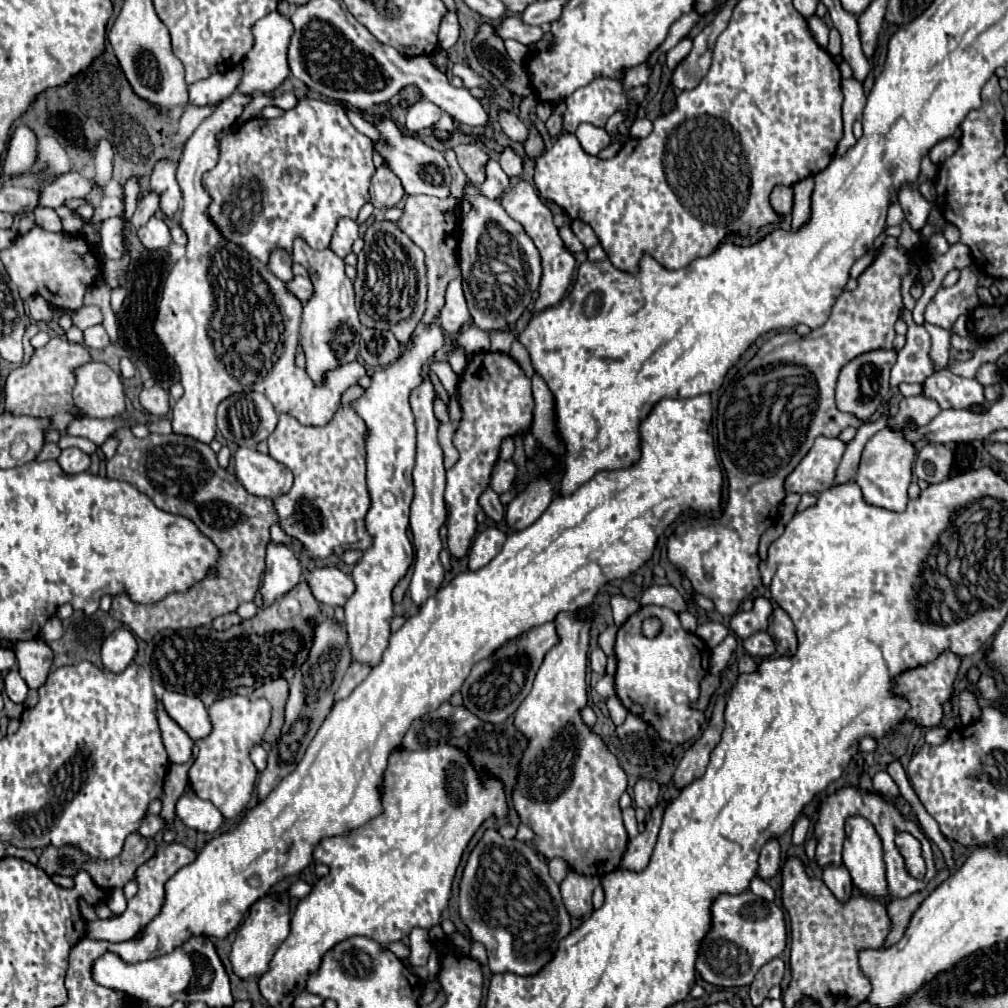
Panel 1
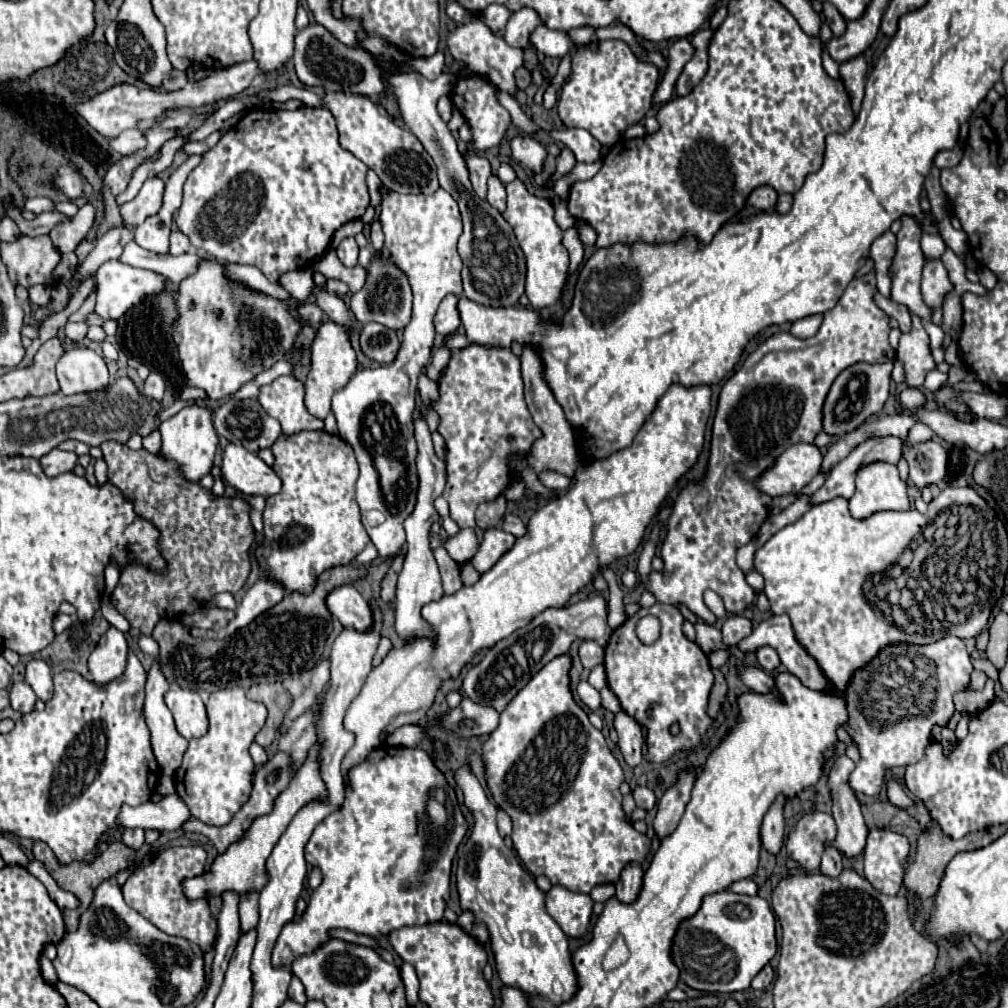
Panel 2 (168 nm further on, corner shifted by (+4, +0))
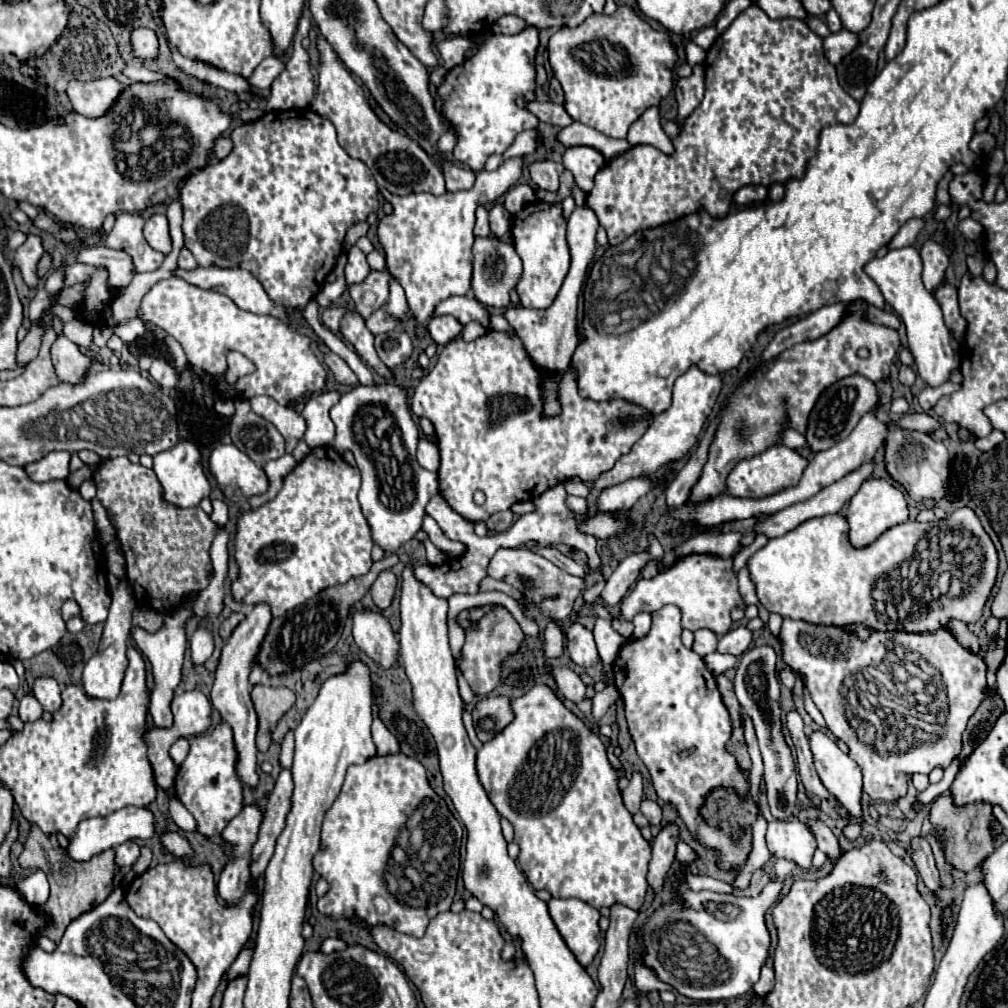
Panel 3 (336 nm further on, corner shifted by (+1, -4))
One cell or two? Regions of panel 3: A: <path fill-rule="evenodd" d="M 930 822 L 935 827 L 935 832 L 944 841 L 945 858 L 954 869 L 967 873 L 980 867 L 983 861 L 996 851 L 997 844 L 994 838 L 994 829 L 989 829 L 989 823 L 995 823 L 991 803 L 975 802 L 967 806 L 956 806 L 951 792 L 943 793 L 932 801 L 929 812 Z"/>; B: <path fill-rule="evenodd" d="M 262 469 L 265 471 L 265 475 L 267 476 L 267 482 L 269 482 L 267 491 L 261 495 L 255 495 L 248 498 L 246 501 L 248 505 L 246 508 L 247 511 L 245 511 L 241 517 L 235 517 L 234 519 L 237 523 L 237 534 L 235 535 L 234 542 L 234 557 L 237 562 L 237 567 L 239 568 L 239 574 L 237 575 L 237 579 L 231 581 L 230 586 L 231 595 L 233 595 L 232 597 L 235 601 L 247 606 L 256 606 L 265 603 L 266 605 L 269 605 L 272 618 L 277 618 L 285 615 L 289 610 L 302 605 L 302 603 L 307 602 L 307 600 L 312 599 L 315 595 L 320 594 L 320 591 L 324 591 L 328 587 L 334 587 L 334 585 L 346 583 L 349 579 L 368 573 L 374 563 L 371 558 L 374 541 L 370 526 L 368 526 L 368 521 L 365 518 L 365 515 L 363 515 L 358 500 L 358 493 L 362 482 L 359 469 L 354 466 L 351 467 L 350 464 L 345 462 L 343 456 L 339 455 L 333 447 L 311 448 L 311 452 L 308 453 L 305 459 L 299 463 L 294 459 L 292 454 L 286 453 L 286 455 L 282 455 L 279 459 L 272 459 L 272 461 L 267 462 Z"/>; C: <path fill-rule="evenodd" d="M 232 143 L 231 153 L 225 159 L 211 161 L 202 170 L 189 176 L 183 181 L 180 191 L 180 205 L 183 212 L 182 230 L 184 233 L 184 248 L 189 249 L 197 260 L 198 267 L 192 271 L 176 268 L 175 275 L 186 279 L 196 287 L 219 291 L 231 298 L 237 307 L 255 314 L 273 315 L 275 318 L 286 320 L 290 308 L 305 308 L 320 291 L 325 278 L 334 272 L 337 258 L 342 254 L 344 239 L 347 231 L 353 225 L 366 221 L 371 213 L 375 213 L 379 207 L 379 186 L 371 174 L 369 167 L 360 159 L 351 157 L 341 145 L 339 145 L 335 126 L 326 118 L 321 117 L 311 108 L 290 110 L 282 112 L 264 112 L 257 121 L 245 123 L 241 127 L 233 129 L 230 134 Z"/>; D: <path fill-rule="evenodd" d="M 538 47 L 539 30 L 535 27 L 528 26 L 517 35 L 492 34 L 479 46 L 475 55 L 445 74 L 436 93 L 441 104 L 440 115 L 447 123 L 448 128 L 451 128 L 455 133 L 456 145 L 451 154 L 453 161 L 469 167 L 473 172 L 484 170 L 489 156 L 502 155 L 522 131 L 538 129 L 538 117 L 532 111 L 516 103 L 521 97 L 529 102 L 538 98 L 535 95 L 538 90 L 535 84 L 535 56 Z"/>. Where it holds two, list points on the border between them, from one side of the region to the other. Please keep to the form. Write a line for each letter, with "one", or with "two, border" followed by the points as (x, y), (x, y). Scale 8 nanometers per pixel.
A: one
B: two, border (298, 463), (283, 478), (282, 484), (274, 497), (255, 508), (248, 507)
C: two, border (198, 266), (240, 266), (250, 272), (274, 302), (282, 304), (288, 309)
D: one

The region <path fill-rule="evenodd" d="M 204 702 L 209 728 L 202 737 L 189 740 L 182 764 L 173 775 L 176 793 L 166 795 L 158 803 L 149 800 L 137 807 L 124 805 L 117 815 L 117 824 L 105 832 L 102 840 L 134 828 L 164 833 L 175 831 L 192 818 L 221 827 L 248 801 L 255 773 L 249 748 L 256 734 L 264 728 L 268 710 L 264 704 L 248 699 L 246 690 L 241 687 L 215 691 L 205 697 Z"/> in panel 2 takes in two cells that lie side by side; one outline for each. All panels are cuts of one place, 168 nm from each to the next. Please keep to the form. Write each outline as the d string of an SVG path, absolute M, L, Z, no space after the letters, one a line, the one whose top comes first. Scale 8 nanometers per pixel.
M241 687L211 693L205 697L209 728L200 738L189 740L182 764L173 775L176 793L188 805L193 818L221 827L232 819L251 795L255 763L249 754L250 744L264 728L268 710L260 702L248 699Z
M172 793L166 795L158 803L149 800L147 803L137 805L137 807L124 805L117 815L117 824L105 832L102 840L107 840L112 834L134 828L158 830L164 833L175 831L182 829L184 823L192 818L193 815L185 801L178 793Z

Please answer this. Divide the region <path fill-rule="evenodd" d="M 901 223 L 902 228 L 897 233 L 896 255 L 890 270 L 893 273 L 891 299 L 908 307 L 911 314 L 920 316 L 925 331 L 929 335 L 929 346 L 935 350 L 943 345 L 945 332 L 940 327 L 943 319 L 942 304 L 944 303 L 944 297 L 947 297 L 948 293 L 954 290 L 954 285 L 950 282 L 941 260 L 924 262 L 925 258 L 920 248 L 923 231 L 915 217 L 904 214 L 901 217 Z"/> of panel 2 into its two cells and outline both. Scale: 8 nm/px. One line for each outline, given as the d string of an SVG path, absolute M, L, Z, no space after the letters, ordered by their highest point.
M904 214L903 217L901 217L901 223L902 228L897 233L896 255L890 270L893 273L891 299L896 301L896 303L901 303L902 305L908 307L908 311L911 314L920 316L923 321L925 331L927 331L929 335L929 346L931 349L935 350L943 345L942 341L944 341L945 332L942 327L931 323L930 309L926 307L921 295L921 275L925 264L923 251L920 248L920 239L923 231L915 217L910 216L909 214Z
M930 260L924 264L921 275L921 295L926 307L930 309L931 323L942 325L942 304L944 297L954 290L941 260Z

